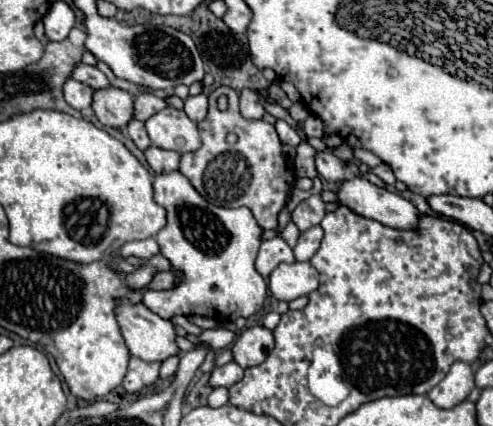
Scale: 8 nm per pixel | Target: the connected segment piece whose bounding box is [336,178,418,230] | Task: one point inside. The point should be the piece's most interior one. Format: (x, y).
(379, 204)

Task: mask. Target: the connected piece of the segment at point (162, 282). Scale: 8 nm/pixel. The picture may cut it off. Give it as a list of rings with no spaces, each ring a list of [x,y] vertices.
[[[168,270],[168,272],[158,272],[154,276],[154,280],[148,284],[148,288],[154,288],[154,290],[166,290],[166,288],[172,288],[174,286],[174,274]]]

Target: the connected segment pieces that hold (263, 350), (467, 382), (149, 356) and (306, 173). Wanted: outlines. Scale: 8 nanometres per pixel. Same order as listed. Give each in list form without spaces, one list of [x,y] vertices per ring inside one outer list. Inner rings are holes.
[[[252,326],[238,336],[232,348],[234,362],[238,362],[242,368],[252,368],[256,364],[262,364],[272,348],[274,348],[272,332],[264,326]]]
[[[468,362],[452,364],[446,378],[428,392],[428,398],[440,408],[454,408],[464,402],[474,388],[474,372]]]
[[[118,298],[114,312],[116,312],[116,320],[120,326],[122,338],[124,338],[132,356],[138,356],[138,358],[148,360],[148,362],[154,362],[154,360],[162,362],[168,356],[180,352],[176,342],[174,342],[174,338],[176,338],[174,324],[170,320],[162,320],[160,316],[156,316],[154,312],[144,308],[144,304],[134,304],[128,298]]]
[[[300,144],[298,148],[298,154],[294,158],[294,166],[296,166],[296,176],[300,178],[316,178],[318,172],[316,172],[316,166],[314,166],[314,148],[308,146],[308,144]]]

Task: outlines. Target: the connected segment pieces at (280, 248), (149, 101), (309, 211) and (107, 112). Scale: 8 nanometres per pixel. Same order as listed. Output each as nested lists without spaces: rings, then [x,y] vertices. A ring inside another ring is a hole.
[[[272,238],[272,240],[264,240],[260,250],[258,250],[258,258],[256,258],[256,270],[268,278],[268,274],[278,266],[278,264],[292,264],[294,262],[294,254],[292,248],[280,238]]]
[[[140,92],[140,94],[134,98],[134,118],[136,118],[136,120],[146,122],[152,114],[160,112],[162,108],[166,108],[164,98],[158,98],[158,96],[150,94],[150,92]]]
[[[310,196],[308,200],[300,202],[296,206],[296,210],[292,212],[292,222],[304,232],[312,226],[318,226],[320,220],[324,218],[324,202],[320,200],[320,196]]]
[[[114,86],[98,88],[94,90],[92,110],[104,126],[122,128],[132,120],[132,96]]]

